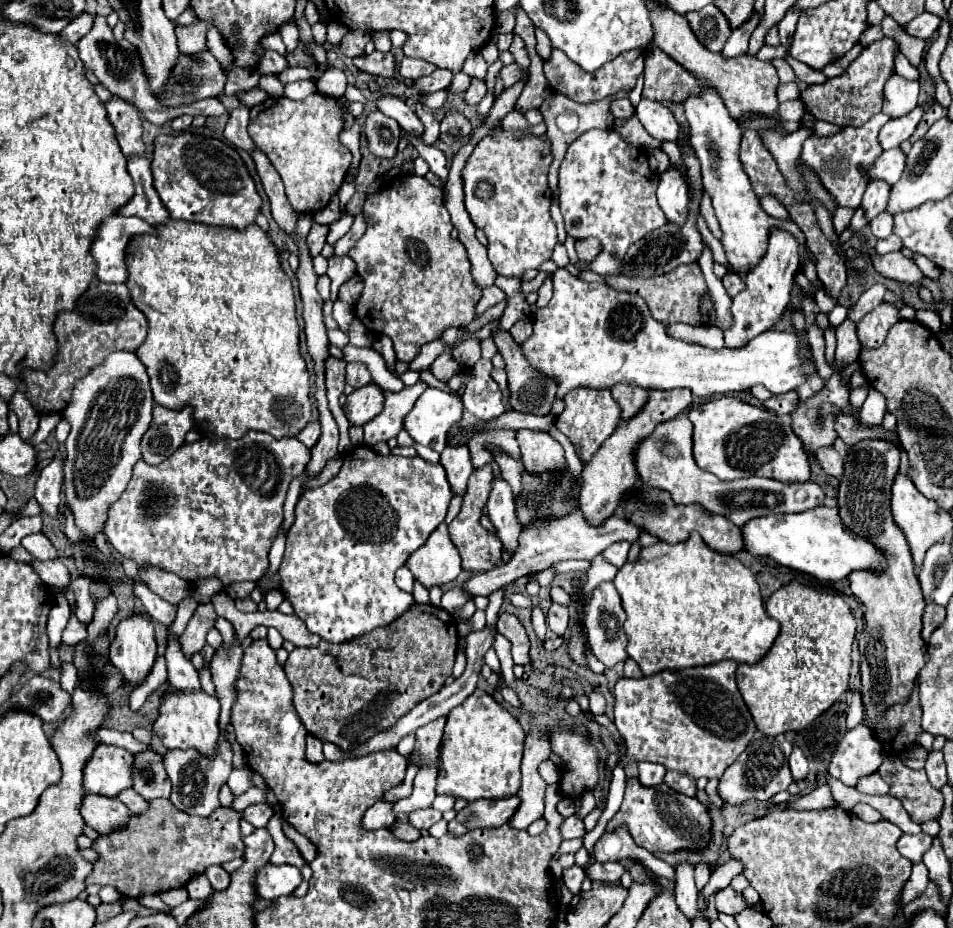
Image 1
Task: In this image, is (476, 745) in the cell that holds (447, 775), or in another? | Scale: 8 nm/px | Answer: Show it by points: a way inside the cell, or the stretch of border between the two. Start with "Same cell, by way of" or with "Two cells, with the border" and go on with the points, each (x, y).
Same cell, by way of (465, 767)

